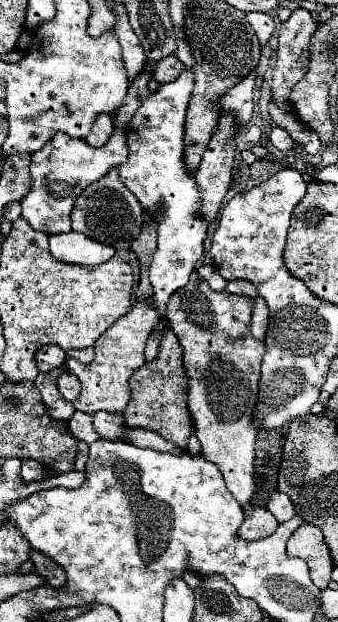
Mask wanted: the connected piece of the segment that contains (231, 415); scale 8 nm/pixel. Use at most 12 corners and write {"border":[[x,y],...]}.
{"border":[[194,271],[168,301],[202,457],[254,493],[254,301]]}

